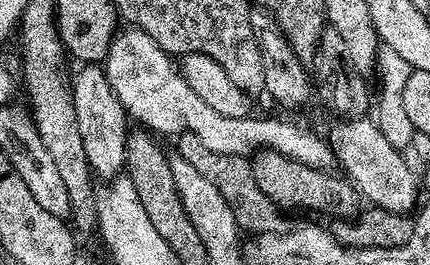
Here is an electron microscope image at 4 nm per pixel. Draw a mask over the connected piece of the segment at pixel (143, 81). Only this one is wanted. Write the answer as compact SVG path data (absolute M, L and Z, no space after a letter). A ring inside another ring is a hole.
M127 25L111 40L107 58L101 66L107 72L107 80L121 105L132 120L140 119L142 126L156 136L178 137L184 131L193 133L207 151L218 155L254 156L257 151L276 151L287 159L301 161L310 167L331 169L337 160L331 144L322 134L314 135L287 119L255 119L256 117L224 117L193 91L193 85L185 81L180 64L149 33L140 27Z

